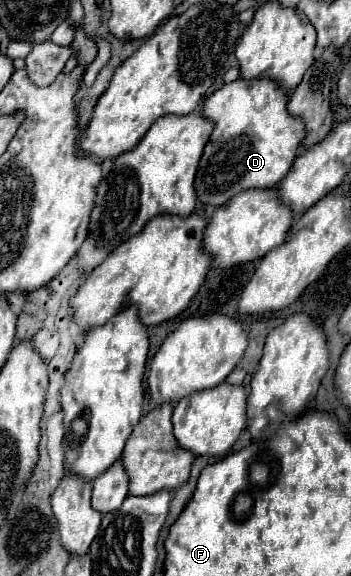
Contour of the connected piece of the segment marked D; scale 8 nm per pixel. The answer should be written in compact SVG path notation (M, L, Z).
M237 78L231 84L223 84L203 102L203 116L213 120L215 128L203 150L199 170L195 176L195 194L199 196L199 200L211 206L223 206L229 198L233 198L243 190L277 186L277 182L289 172L289 166L293 164L303 138L303 122L299 118L293 118L285 110L287 100L289 98L279 88L279 84L269 78L259 78L259 80Z

